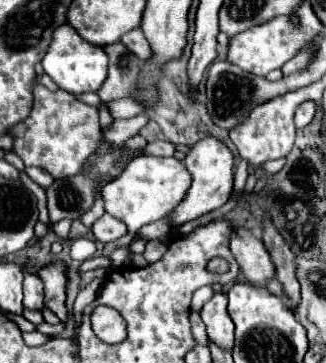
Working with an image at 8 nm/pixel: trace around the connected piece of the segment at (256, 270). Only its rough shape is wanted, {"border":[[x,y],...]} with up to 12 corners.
{"border":[[244,226],[230,252],[254,286],[266,286],[274,264],[262,240]]}

